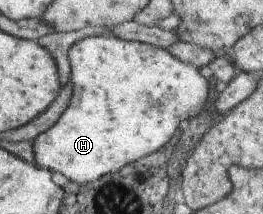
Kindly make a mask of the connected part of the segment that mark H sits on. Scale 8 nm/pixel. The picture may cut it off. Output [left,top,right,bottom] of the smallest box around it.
[31,34,207,182]

